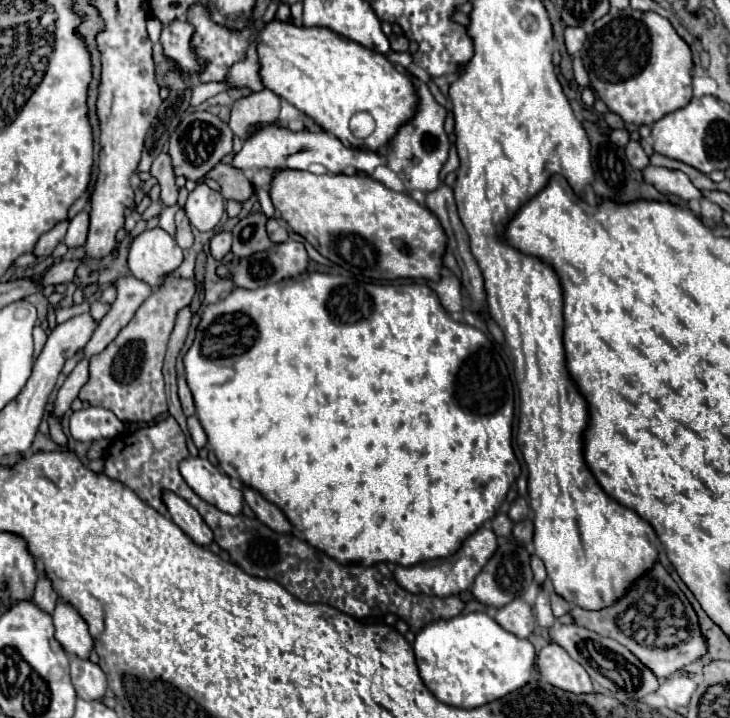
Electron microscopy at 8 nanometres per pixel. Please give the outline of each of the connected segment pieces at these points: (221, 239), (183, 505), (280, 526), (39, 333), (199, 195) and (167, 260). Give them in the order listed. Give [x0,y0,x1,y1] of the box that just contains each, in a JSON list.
[[211,232,231,262],[163,492,213,546],[245,488,291,534],[33,325,47,358],[185,184,225,232],[129,228,183,288]]

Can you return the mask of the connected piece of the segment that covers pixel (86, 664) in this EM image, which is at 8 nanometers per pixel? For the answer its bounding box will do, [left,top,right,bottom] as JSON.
[69,654,107,700]

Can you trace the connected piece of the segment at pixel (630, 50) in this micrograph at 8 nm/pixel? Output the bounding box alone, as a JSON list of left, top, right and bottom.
[581,10,693,124]

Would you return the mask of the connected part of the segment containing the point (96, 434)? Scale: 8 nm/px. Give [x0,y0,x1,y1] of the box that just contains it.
[69,406,125,442]

